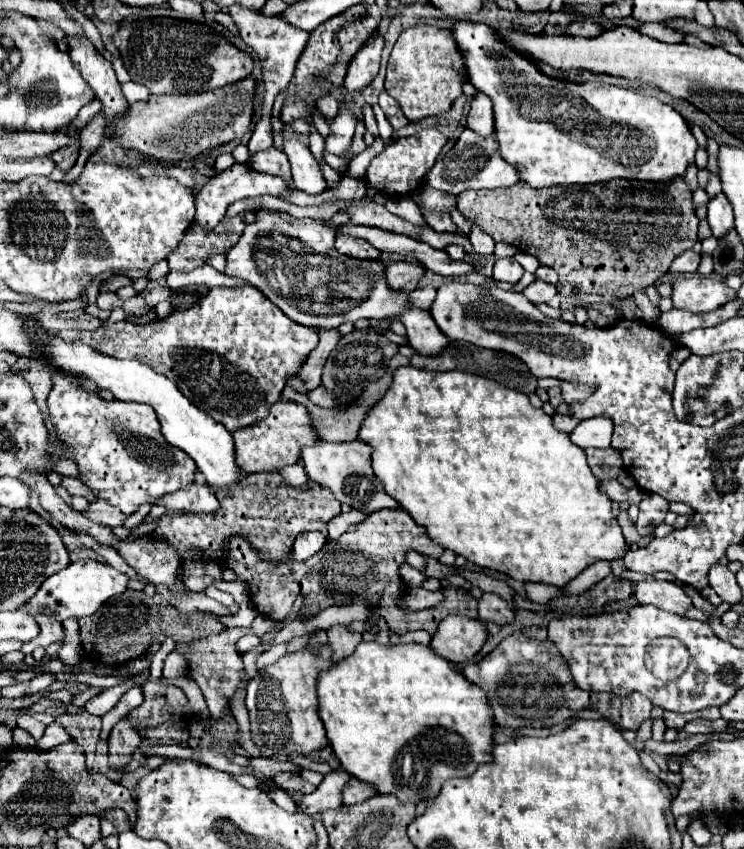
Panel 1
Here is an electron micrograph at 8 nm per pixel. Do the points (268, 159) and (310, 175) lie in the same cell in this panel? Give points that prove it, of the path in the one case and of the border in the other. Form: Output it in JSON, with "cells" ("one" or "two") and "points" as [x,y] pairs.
{"cells":"two","points":[[282,150],[287,155],[288,161],[290,162],[290,169],[292,172],[291,182]]}

